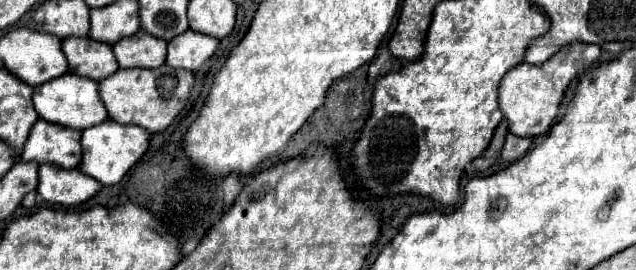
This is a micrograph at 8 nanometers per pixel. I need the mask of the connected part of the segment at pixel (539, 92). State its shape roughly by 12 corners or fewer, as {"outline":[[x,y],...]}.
{"outline":[[574,42],[546,64],[520,64],[500,84],[516,136],[542,136],[570,82],[600,56]]}

